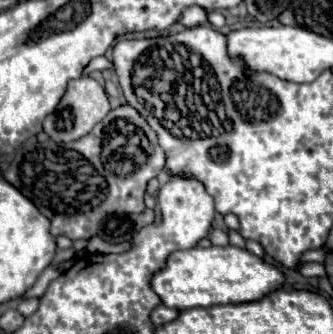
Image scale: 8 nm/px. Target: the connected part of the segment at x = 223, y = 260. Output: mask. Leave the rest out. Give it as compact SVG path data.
M210 246L210 248L188 248L176 250L168 256L166 266L154 272L152 288L160 296L162 304L176 310L198 308L198 306L214 306L214 304L238 304L238 302L254 302L264 294L282 286L282 272L276 266L266 264L258 256L248 250L236 246Z

